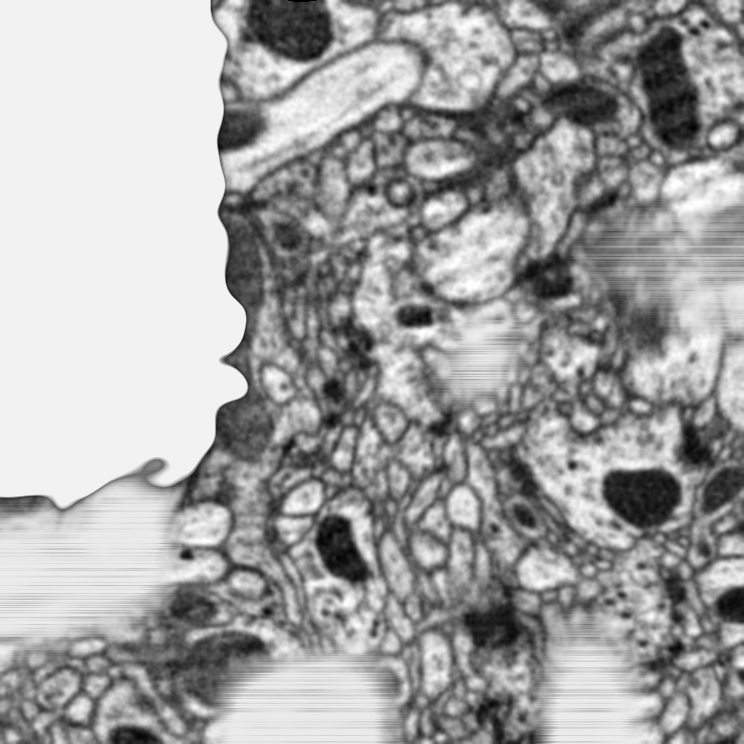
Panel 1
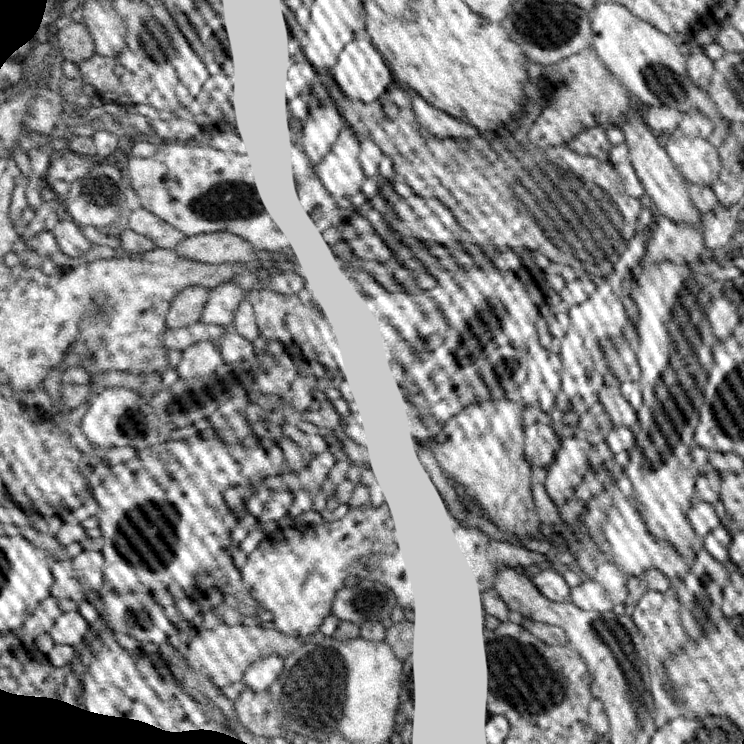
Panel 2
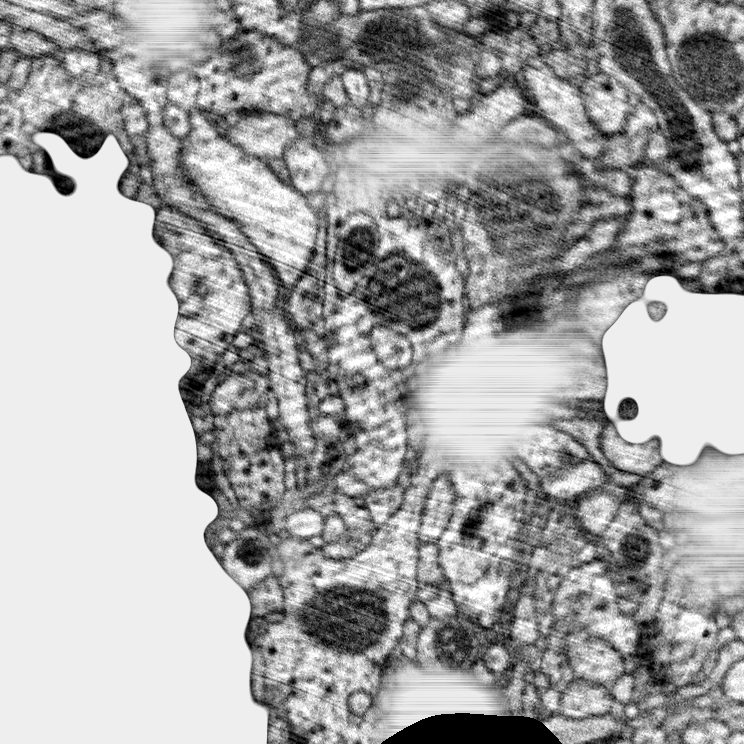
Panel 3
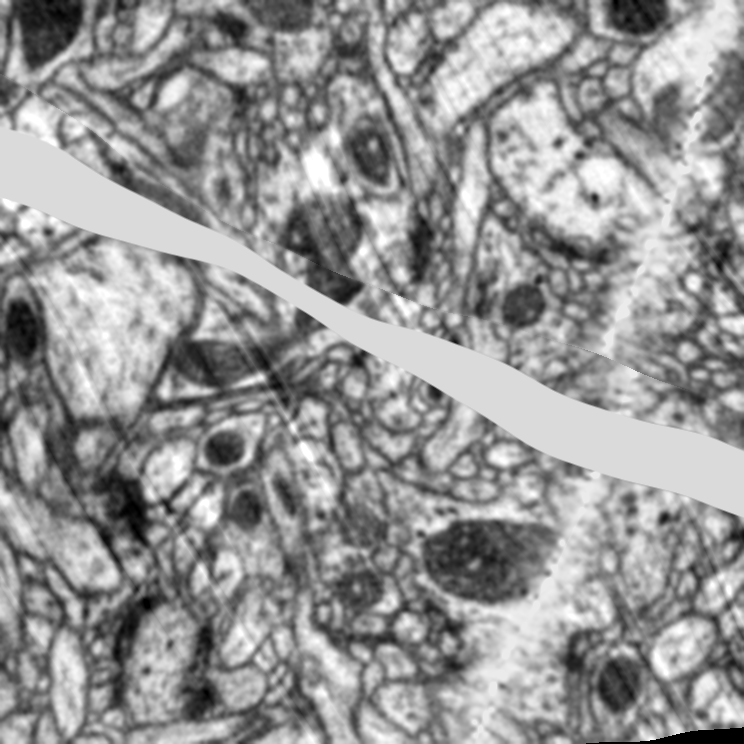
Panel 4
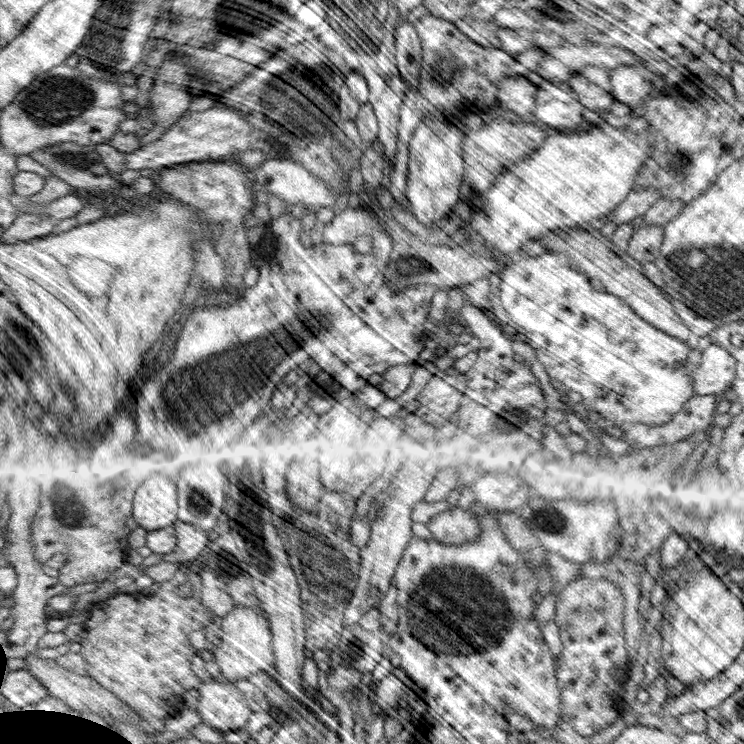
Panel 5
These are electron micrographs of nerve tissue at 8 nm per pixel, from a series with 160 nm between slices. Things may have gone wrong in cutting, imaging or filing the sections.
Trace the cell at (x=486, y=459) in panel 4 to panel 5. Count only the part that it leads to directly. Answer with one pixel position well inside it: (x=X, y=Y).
(x=498, y=492)

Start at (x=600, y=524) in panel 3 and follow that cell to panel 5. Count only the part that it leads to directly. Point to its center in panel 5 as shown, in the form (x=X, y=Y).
(x=193, y=538)

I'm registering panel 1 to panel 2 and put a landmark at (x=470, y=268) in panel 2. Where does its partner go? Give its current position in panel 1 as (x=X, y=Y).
(x=332, y=358)

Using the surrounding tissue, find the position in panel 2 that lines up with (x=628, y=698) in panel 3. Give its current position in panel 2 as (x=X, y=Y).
(x=93, y=8)

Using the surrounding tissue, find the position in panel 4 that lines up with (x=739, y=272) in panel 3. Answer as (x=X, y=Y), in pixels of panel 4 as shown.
(x=9, y=278)

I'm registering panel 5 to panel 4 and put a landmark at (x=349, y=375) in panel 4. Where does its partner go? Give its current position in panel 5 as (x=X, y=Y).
(x=298, y=422)

